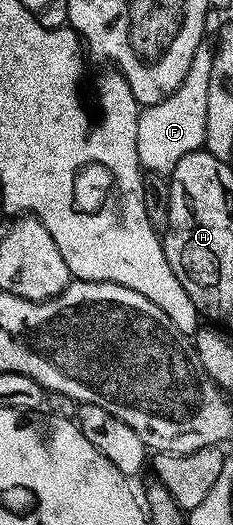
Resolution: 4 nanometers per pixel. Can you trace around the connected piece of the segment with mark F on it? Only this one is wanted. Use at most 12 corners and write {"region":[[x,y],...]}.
{"region":[[216,49],[138,115],[143,170],[173,174],[205,150]]}

